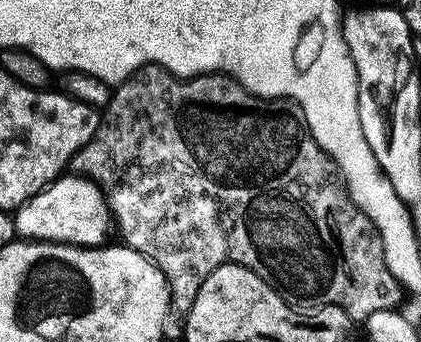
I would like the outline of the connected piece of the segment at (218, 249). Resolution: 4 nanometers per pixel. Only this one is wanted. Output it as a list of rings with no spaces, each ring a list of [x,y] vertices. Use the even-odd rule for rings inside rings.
[[[142,66],[131,78],[117,83],[109,104],[101,111],[92,140],[73,157],[69,169],[101,186],[117,229],[118,226],[120,228],[123,243],[154,262],[156,268],[160,268],[170,285],[170,313],[175,319],[185,319],[192,308],[196,292],[200,292],[200,284],[204,284],[204,280],[212,276],[216,268],[229,262],[256,272],[256,276],[260,276],[275,290],[291,299],[311,298],[314,304],[339,306],[351,320],[365,320],[374,312],[395,309],[399,305],[397,302],[404,298],[402,287],[398,285],[392,272],[388,272],[388,264],[384,264],[384,248],[378,230],[372,220],[368,220],[368,216],[364,216],[362,209],[350,199],[346,184],[338,173],[338,165],[324,153],[320,144],[316,144],[304,112],[295,102],[289,100],[260,98],[257,94],[249,94],[239,82],[227,75],[215,72],[179,78],[163,66]]]

